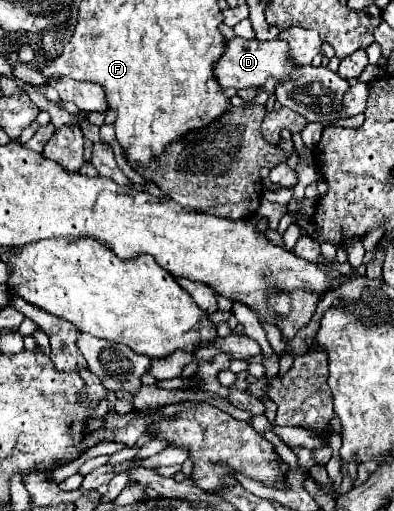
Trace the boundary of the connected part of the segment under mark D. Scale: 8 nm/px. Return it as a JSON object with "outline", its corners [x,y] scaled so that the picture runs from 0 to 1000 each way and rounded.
{"outline":[[[594,72],[594,76],[579,80],[574,104],[553,119],[543,143],[553,151],[553,162],[569,174],[579,174],[579,170],[594,170],[594,174],[635,174],[635,170],[650,170],[650,174],[660,174],[675,162],[675,155],[695,151],[701,159],[716,159],[716,155],[736,151],[751,135],[756,135],[756,127],[736,115],[726,80],[695,76],[695,80],[670,80],[665,84],[665,80],[650,80],[650,76],[624,80],[624,76]]]}

